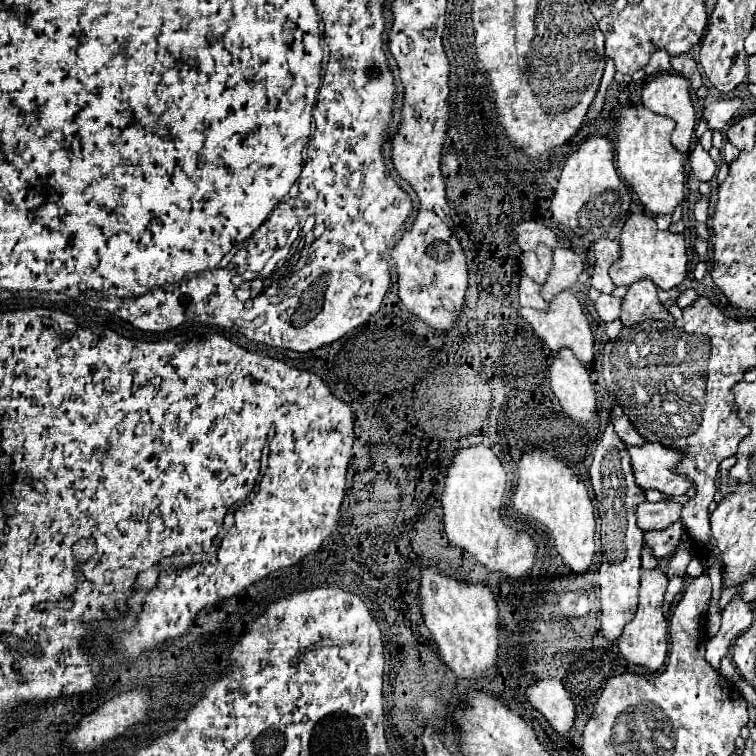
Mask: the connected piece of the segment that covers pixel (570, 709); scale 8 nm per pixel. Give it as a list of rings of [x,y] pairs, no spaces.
[[[539,680],[525,690],[527,702],[545,716],[561,734],[569,732],[575,718],[575,704],[559,680]]]

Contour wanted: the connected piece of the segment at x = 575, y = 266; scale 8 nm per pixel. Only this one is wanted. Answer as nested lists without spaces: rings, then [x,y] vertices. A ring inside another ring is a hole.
[[[557,248],[555,270],[549,274],[549,280],[541,286],[541,296],[545,300],[551,300],[555,294],[571,288],[579,280],[581,272],[583,272],[581,258],[567,248]]]

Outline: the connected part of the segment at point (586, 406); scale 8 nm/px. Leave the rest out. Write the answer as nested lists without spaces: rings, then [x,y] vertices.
[[[555,352],[549,366],[551,390],[563,410],[577,422],[589,422],[595,414],[595,392],[587,368],[573,352]]]

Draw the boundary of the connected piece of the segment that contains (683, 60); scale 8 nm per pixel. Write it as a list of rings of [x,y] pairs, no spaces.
[[[691,54],[675,56],[675,58],[671,58],[671,64],[673,64],[673,70],[675,70],[679,76],[683,76],[683,78],[689,80],[689,84],[691,84],[693,90],[699,90],[699,88],[703,86],[701,72],[699,72],[699,68],[697,68],[697,62],[691,58]]]

